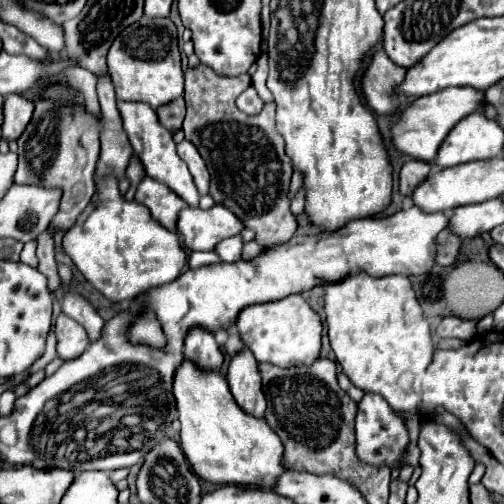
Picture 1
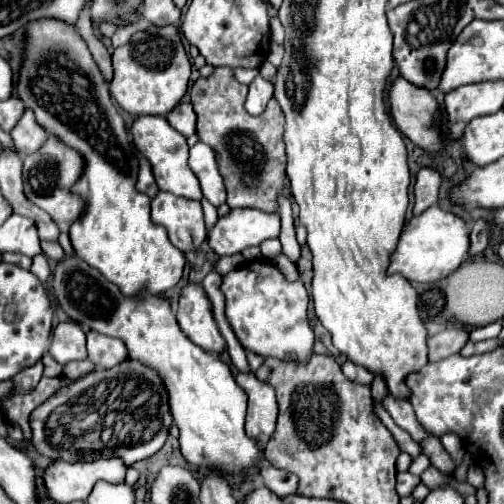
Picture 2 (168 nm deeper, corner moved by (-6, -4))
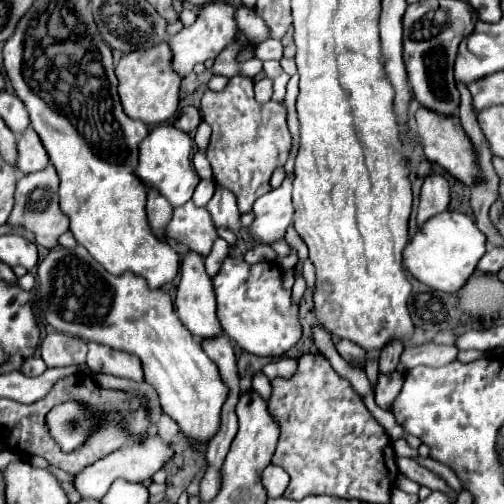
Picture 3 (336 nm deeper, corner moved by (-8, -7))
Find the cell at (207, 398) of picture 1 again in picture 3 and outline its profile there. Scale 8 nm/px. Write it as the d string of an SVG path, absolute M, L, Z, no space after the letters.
M54 247L50 253L38 263L38 293L36 293L36 305L40 313L44 315L46 325L54 327L60 333L68 333L86 341L94 341L100 345L106 345L110 349L126 351L132 355L138 355L144 365L146 383L150 383L158 395L160 405L166 415L170 415L182 429L184 435L198 441L208 441L220 427L220 409L226 401L228 387L220 379L220 371L208 355L204 355L200 343L192 337L192 333L180 323L172 299L162 289L150 289L144 279L132 273L124 275L110 275L92 259L92 255L82 247L66 249L66 247Z

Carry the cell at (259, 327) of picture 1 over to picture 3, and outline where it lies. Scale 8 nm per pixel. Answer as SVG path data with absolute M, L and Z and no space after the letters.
M226 257L214 281L216 291L216 315L222 331L234 339L244 351L278 357L292 349L302 337L302 327L298 321L298 305L292 303L290 291L282 289L282 271L276 263L256 263L248 265L244 259Z

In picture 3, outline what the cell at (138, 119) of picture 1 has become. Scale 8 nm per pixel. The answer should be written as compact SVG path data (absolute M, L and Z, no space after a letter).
M158 125L140 143L140 157L138 157L138 167L134 175L146 187L152 187L162 197L166 197L172 207L180 207L192 197L196 185L200 183L200 177L192 167L192 153L194 153L194 139L188 133L172 125Z

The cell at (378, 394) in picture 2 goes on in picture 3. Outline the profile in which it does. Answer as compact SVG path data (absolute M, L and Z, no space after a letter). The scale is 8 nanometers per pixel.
M394 339L394 341L390 341L388 345L384 345L384 347L382 347L382 353L380 353L380 371L382 371L382 373L394 371L402 351L404 351L402 341L396 341L396 339Z

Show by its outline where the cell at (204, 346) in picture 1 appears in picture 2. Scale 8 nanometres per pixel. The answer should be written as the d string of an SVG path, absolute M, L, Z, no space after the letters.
M188 284L182 290L176 318L182 332L206 352L220 354L226 348L226 340L222 340L222 334L218 332L210 302L200 284Z

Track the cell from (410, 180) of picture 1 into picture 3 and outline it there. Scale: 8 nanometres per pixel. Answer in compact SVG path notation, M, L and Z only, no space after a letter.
M428 175L422 185L420 205L418 205L418 225L424 225L430 217L448 209L450 187L442 175Z

